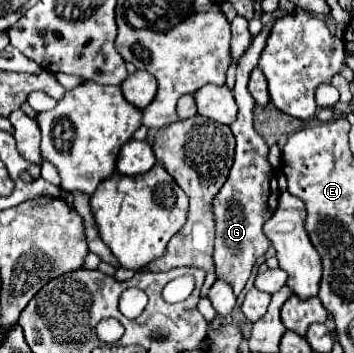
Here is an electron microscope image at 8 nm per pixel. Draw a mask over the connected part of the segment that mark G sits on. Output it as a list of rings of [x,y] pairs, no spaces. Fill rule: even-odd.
[[[272,18],[270,22],[264,24],[260,34],[252,38],[252,44],[238,60],[238,74],[236,74],[236,84],[234,84],[238,118],[236,118],[236,122],[230,124],[232,134],[236,138],[236,158],[230,168],[228,180],[224,182],[222,190],[214,198],[214,220],[216,220],[214,264],[216,264],[216,274],[218,274],[218,278],[226,278],[228,282],[232,282],[234,294],[242,292],[242,288],[246,286],[246,282],[252,274],[256,260],[260,256],[264,256],[266,250],[270,248],[270,240],[264,236],[262,226],[274,214],[274,210],[278,206],[278,196],[280,196],[274,168],[268,162],[268,144],[254,130],[254,114],[252,114],[254,100],[250,98],[250,92],[248,92],[250,72],[256,68],[260,52],[264,50],[266,38],[268,38],[276,20],[278,18]]]

